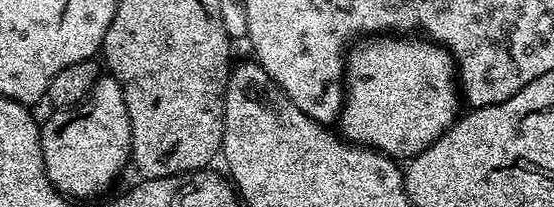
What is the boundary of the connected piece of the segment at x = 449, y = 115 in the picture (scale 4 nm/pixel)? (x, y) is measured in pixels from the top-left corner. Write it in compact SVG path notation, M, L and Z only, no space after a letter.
M387 32L374 36L363 36L345 54L345 101L337 119L337 127L339 126L340 130L338 130L338 133L346 141L356 146L365 146L372 150L377 150L381 154L386 154L388 158L410 160L415 155L420 154L425 148L429 148L429 144L436 142L456 122L461 114L459 102L461 106L461 90L457 85L457 67L455 60L447 49L439 45L438 42L424 40L419 36L392 36Z

